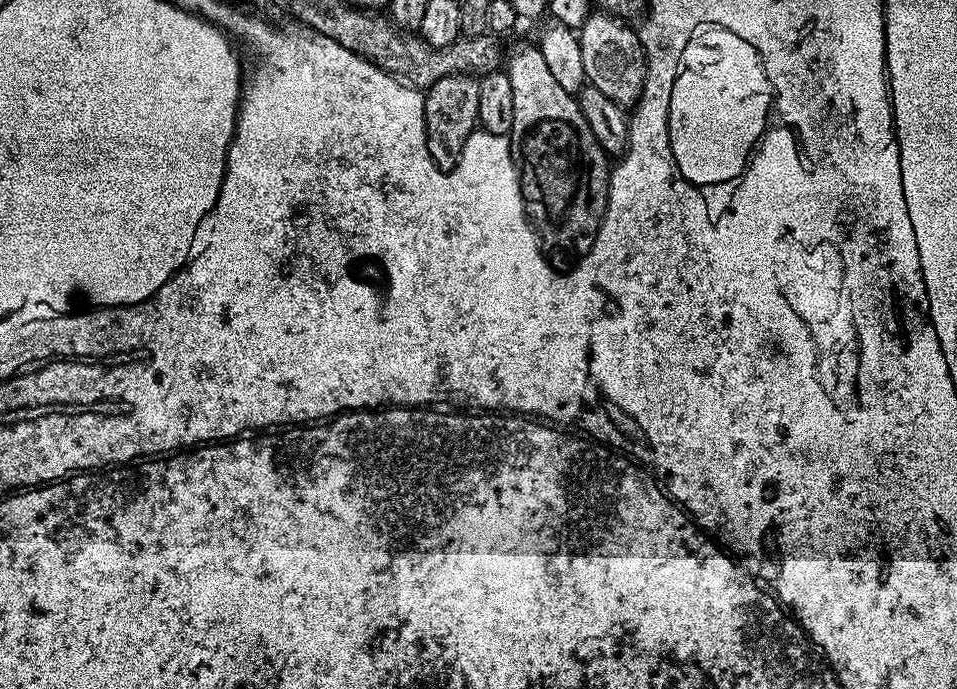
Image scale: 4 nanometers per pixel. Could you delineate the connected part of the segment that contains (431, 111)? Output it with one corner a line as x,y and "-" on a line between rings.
451,76
438,78
424,92
424,121
426,122
426,146
428,156
441,170
451,170
456,167
462,154
462,146
466,146
466,138
478,128
478,86
479,79
475,76

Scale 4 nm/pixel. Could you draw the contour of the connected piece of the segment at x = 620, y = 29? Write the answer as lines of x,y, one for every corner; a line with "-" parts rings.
596,10
578,29
585,81
621,106
635,105
644,92
644,79
648,73
644,48
640,45
637,29
632,26
618,16

